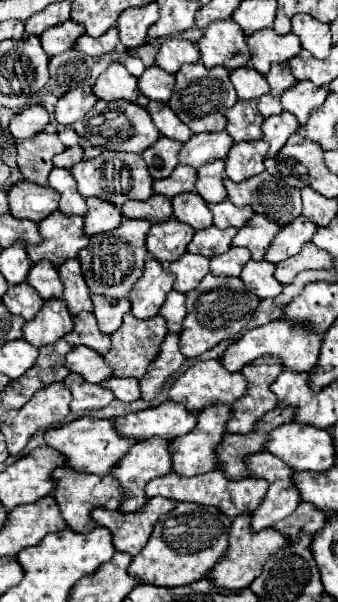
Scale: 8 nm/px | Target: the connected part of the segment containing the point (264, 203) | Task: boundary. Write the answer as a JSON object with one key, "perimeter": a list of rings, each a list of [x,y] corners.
{"perimeter":[[[266,171],[242,183],[234,183],[228,177],[224,177],[224,187],[226,187],[228,199],[236,207],[250,205],[254,213],[262,213],[268,219],[274,219],[274,223],[278,225],[290,223],[302,213],[300,191],[294,187],[288,187],[278,177]]]}

